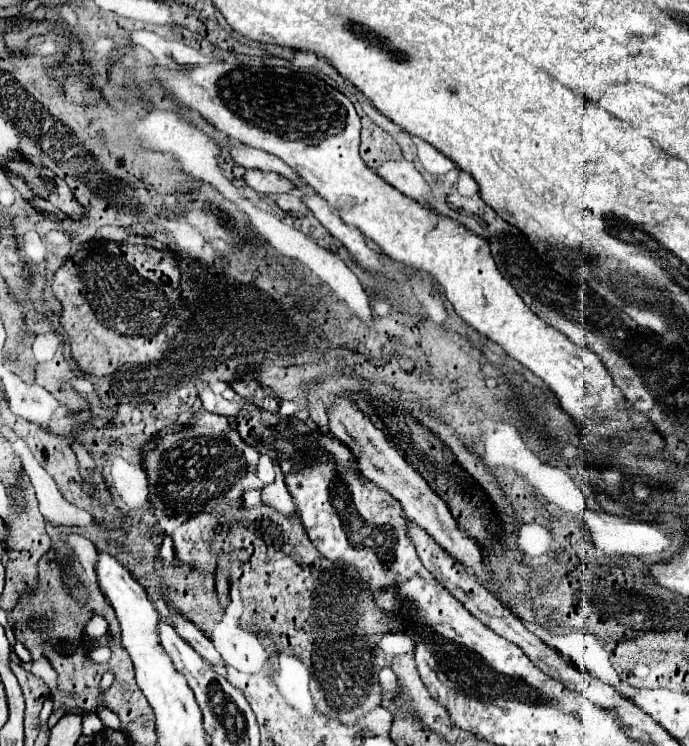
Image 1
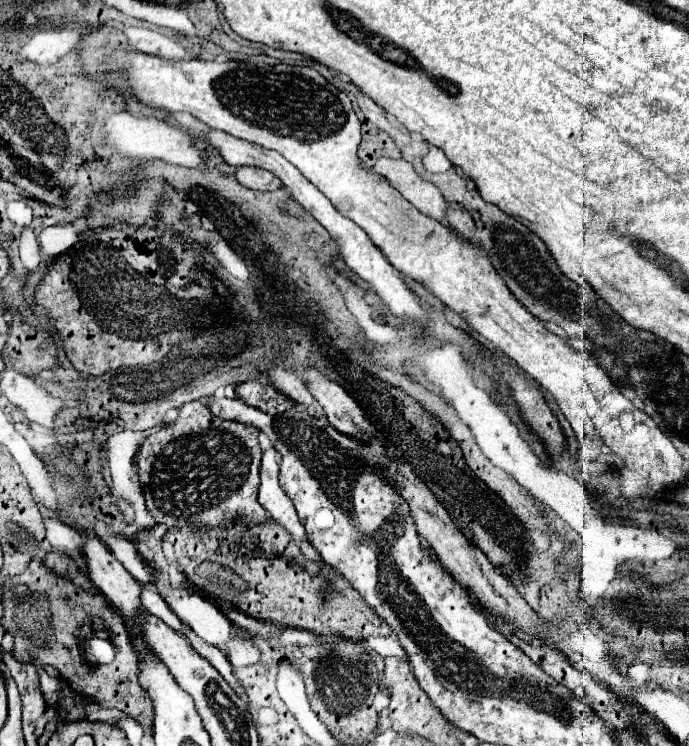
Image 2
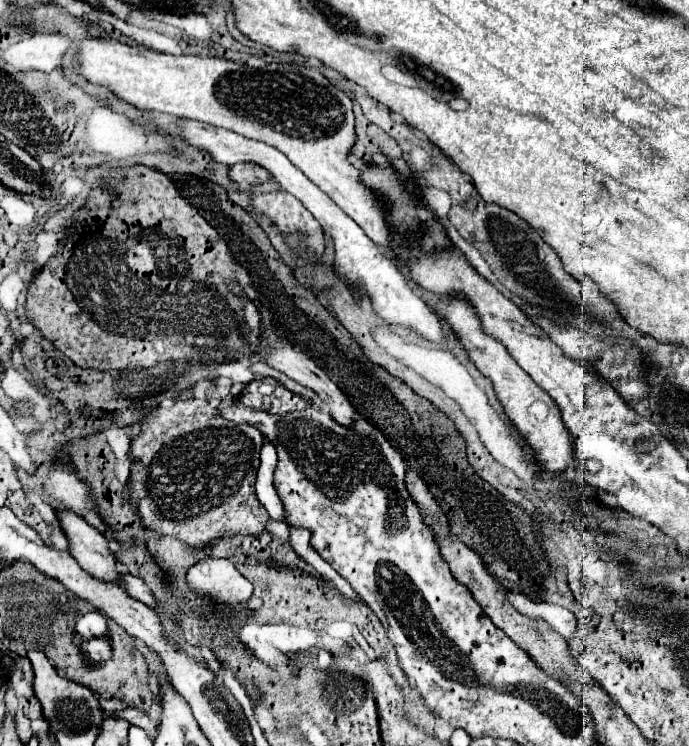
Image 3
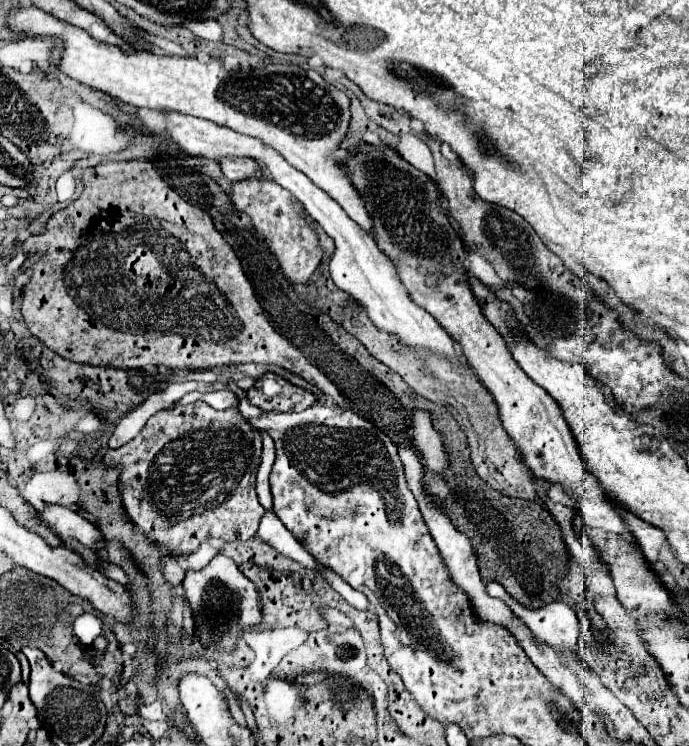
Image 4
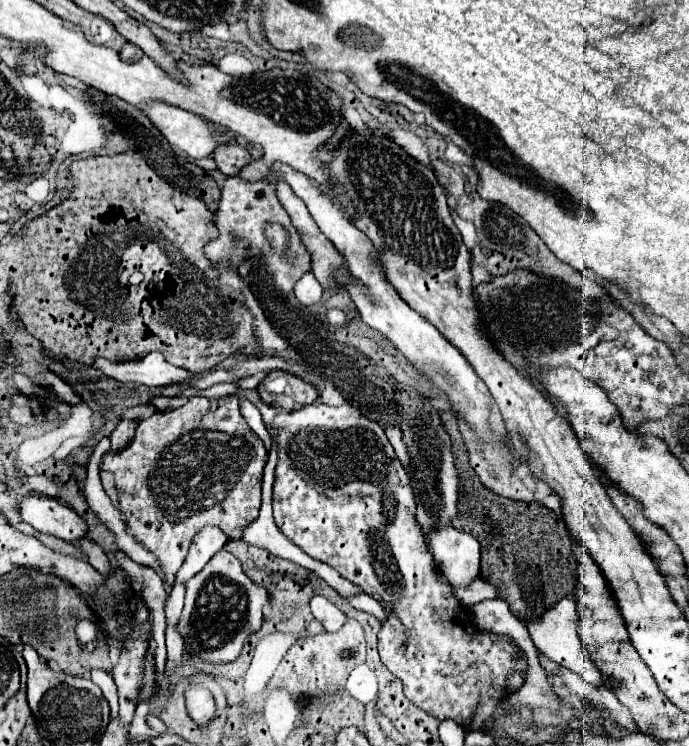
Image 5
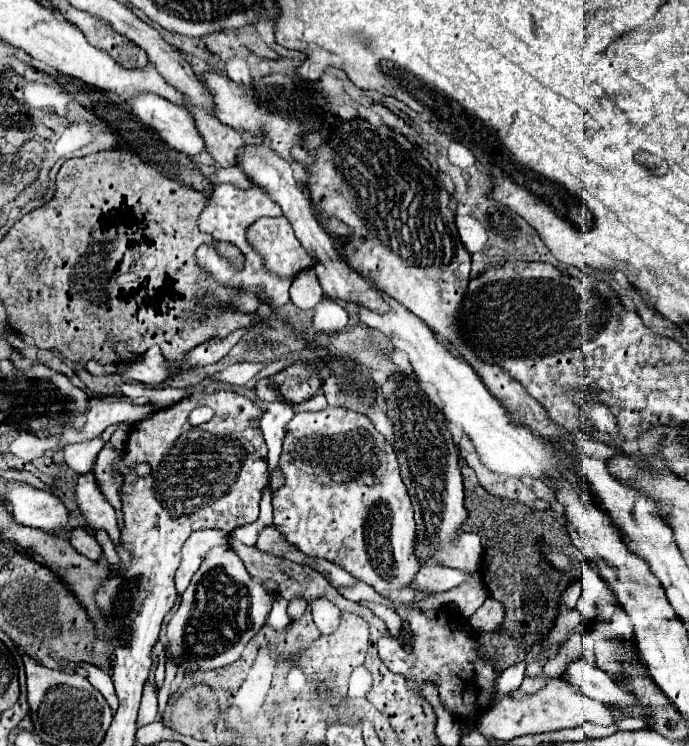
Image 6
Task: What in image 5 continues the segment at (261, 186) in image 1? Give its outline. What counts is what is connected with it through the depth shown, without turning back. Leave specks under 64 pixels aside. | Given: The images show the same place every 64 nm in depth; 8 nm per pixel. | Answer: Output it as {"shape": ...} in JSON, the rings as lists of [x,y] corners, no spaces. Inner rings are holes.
{"shape":[[[230,140],[230,144],[220,144],[214,154],[212,154],[218,170],[226,176],[236,174],[242,166],[246,166],[250,162],[250,152],[238,142],[238,140]]]}

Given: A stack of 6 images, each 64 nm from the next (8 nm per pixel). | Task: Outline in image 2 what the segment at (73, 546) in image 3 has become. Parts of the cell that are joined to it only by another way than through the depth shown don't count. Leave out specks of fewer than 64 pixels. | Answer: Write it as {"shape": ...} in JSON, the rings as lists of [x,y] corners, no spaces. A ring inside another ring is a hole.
{"shape":[[[74,526],[76,532],[80,534],[82,542],[84,542],[84,568],[86,574],[90,576],[90,580],[110,598],[110,602],[114,602],[118,606],[118,610],[122,612],[122,616],[134,616],[138,612],[138,608],[142,608],[140,604],[140,586],[138,582],[128,574],[128,570],[114,558],[114,554],[108,550],[108,546],[92,532],[86,532],[82,526]]]}

